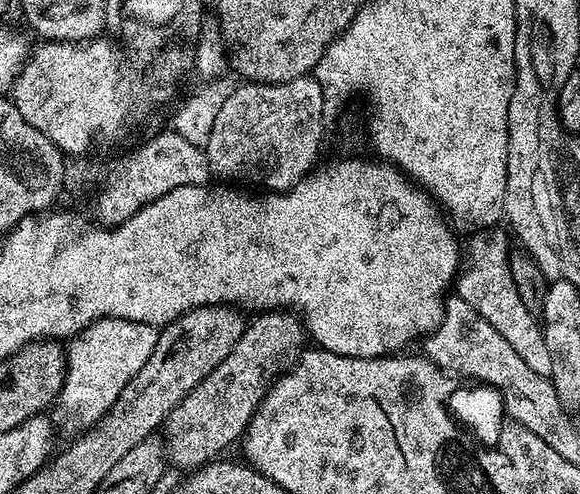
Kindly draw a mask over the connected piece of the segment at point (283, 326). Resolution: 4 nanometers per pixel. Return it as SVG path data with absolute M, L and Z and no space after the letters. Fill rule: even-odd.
M276 309L265 311L254 316L249 326L243 332L241 341L233 345L229 357L209 373L209 377L202 379L188 395L176 405L169 413L165 424L165 450L168 460L179 467L194 469L203 464L212 462L230 443L238 444L243 438L243 432L247 430L253 413L259 408L259 402L267 395L267 389L275 382L277 376L285 368L298 360L305 344L305 326L296 312L290 309Z

